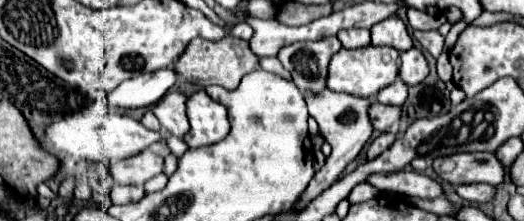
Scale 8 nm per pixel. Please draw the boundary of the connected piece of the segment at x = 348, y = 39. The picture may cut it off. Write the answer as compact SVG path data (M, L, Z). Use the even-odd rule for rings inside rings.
M361 28L341 30L341 32L337 34L337 38L341 40L343 48L363 48L363 46L371 44L371 34L369 34L369 30L361 30Z

